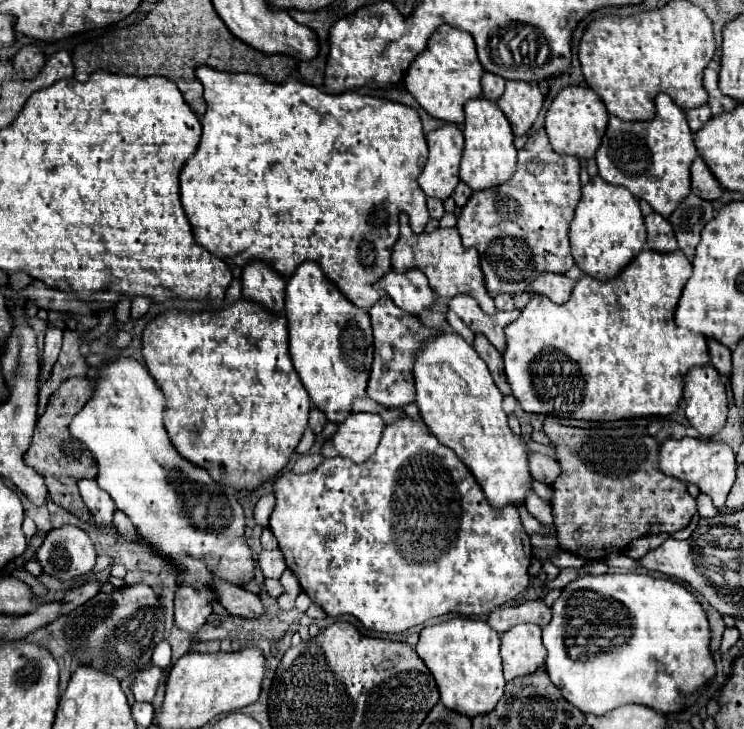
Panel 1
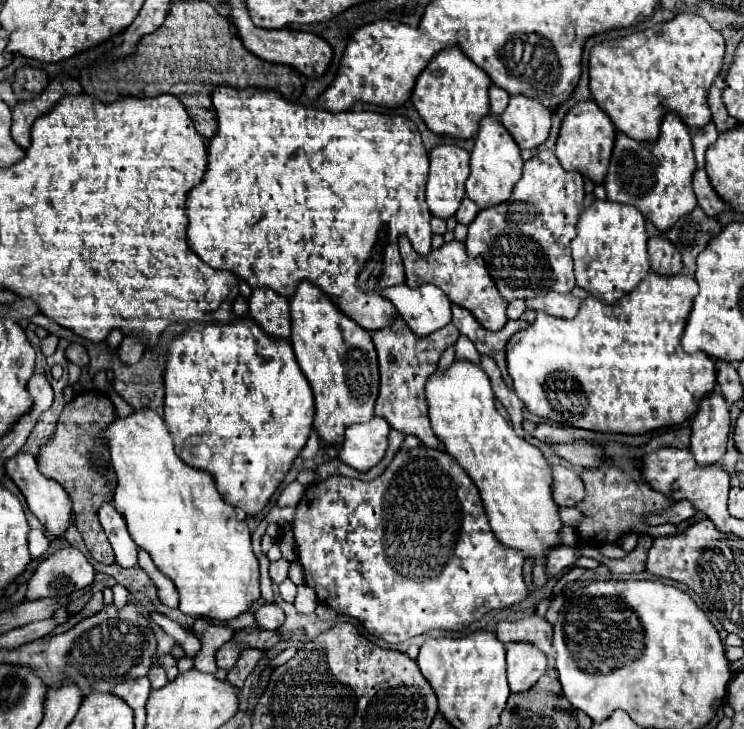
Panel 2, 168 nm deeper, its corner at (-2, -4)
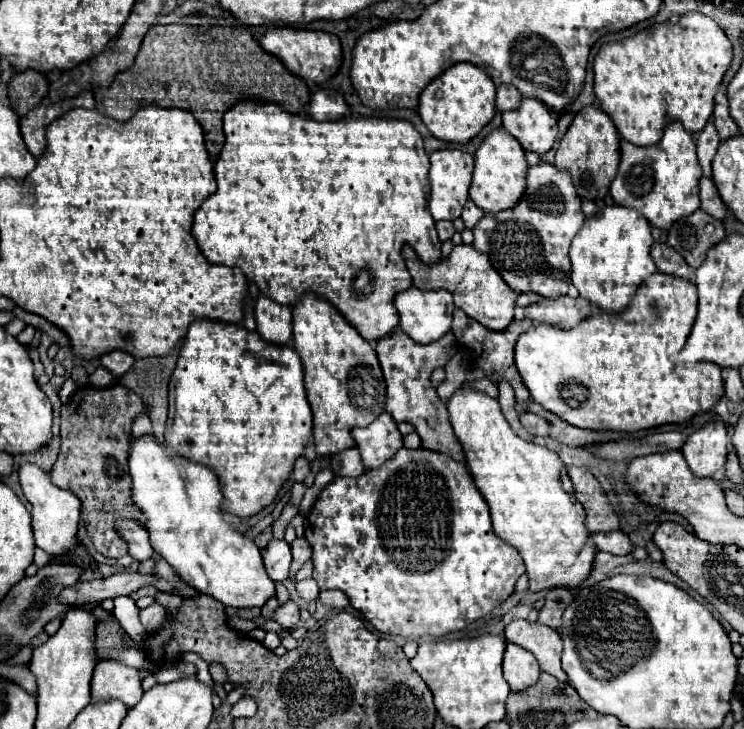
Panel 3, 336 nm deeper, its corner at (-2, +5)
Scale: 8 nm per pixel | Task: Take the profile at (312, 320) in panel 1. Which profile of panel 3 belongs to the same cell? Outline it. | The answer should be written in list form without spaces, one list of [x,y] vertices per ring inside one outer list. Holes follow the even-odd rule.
[[[305,292],[293,306],[293,348],[305,366],[305,390],[313,410],[319,456],[351,448],[351,428],[367,426],[385,410],[385,380],[373,346],[321,296]]]

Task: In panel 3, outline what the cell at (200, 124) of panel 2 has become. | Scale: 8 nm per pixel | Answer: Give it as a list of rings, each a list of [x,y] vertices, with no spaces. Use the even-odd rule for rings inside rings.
[[[157,24],[151,26],[147,32],[141,50],[131,68],[119,72],[111,86],[95,88],[95,108],[115,120],[127,120],[139,106],[157,104],[163,108],[183,108],[189,110],[205,132],[207,150],[217,156],[223,148],[223,114],[239,100],[257,98],[261,102],[279,102],[287,112],[303,112],[309,102],[309,90],[303,78],[291,74],[281,60],[267,54],[259,42],[251,36],[249,30],[243,26],[227,26],[227,24],[213,24],[213,26],[197,26],[197,24]]]

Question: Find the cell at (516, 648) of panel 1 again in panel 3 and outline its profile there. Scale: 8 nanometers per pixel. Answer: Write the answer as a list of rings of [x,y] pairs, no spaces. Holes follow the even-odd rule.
[[[507,642],[507,650],[505,650],[505,658],[503,658],[503,676],[509,682],[511,690],[513,692],[525,690],[527,686],[531,686],[539,680],[539,674],[541,674],[541,668],[539,668],[535,656],[529,650],[525,650],[513,642]]]

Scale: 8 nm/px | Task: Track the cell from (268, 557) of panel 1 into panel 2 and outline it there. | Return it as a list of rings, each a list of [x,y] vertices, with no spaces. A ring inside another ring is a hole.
[[[287,559],[273,561],[271,567],[269,567],[269,575],[271,575],[273,583],[277,583],[277,585],[287,579],[287,571],[289,571],[289,561],[287,561]]]

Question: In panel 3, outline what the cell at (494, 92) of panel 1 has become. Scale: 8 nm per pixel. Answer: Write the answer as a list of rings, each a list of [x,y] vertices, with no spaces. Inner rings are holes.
[[[507,84],[497,86],[497,110],[499,112],[517,108],[519,100],[521,100],[521,96],[519,96],[519,92],[517,92],[515,86],[507,86]]]

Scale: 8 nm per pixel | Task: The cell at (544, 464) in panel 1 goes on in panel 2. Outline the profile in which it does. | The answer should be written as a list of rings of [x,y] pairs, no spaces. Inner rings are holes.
[[[555,465],[553,467],[553,497],[559,507],[573,507],[585,497],[585,485],[581,477],[567,467]]]

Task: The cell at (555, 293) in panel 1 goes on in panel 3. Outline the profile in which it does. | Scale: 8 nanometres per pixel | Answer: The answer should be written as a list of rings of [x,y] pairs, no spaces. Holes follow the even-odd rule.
[[[559,296],[555,300],[541,298],[539,302],[533,302],[525,306],[525,318],[547,322],[547,324],[559,324],[561,328],[573,328],[583,318],[591,314],[593,306],[585,298],[571,298],[571,296]]]

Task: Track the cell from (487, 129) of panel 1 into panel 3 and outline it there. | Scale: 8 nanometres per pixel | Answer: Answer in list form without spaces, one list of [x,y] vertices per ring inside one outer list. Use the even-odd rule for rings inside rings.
[[[497,128],[481,142],[481,146],[475,152],[475,170],[469,186],[469,198],[475,204],[479,204],[479,208],[483,208],[485,212],[513,208],[515,200],[519,200],[519,196],[523,194],[525,174],[527,174],[525,150],[511,134],[507,134],[503,128]]]

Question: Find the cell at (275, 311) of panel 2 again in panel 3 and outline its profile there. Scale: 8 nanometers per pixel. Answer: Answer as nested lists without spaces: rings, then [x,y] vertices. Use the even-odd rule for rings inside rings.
[[[259,294],[255,302],[255,322],[257,332],[263,340],[271,344],[289,344],[291,342],[291,308],[271,300],[265,294]]]

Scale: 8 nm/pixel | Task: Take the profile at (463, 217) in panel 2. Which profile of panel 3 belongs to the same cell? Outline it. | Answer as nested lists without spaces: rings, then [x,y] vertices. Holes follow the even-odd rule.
[[[467,200],[465,208],[463,208],[461,218],[463,218],[463,222],[465,222],[465,226],[467,226],[467,228],[473,228],[473,226],[477,224],[477,220],[479,220],[483,214],[485,214],[485,212],[483,212],[479,206],[475,206],[475,202],[473,202],[473,200]]]

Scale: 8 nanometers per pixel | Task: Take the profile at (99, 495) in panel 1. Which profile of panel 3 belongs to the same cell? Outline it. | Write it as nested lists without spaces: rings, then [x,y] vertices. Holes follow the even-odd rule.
[[[115,520],[115,530],[119,532],[119,536],[127,542],[127,552],[131,558],[143,562],[147,558],[151,558],[155,552],[149,544],[149,536],[147,530],[135,522],[135,520]]]

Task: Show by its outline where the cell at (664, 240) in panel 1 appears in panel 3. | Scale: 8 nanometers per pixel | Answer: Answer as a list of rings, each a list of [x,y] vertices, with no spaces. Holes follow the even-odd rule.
[[[655,242],[651,246],[651,256],[653,256],[659,272],[681,276],[681,278],[689,276],[689,266],[687,266],[687,262],[683,260],[683,256],[675,248],[671,248],[667,244]]]

